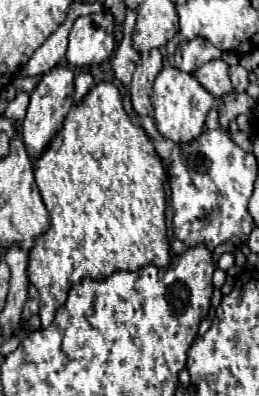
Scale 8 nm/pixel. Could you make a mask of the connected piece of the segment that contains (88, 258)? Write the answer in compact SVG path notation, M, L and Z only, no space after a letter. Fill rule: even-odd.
M114 83L94 85L86 97L70 109L62 129L48 143L44 153L34 159L34 177L50 213L50 227L34 239L28 261L28 279L40 293L42 327L50 325L74 283L86 277L100 281L116 271L138 271L152 263L164 268L172 262L166 239L166 195L162 187L166 171L150 137L126 115L120 89Z

